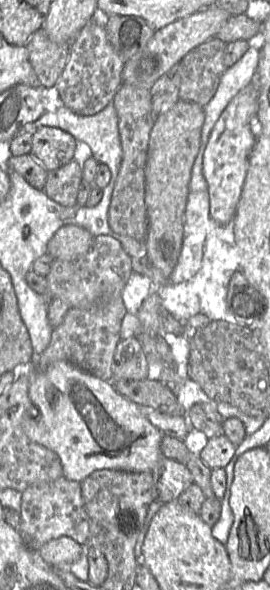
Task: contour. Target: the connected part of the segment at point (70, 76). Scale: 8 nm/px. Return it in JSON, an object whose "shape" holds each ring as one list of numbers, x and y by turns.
{"shape":[[90,20,71,42,68,61,55,83,64,106,82,116,102,111,113,101,122,84,124,63,107,39,105,27]]}

